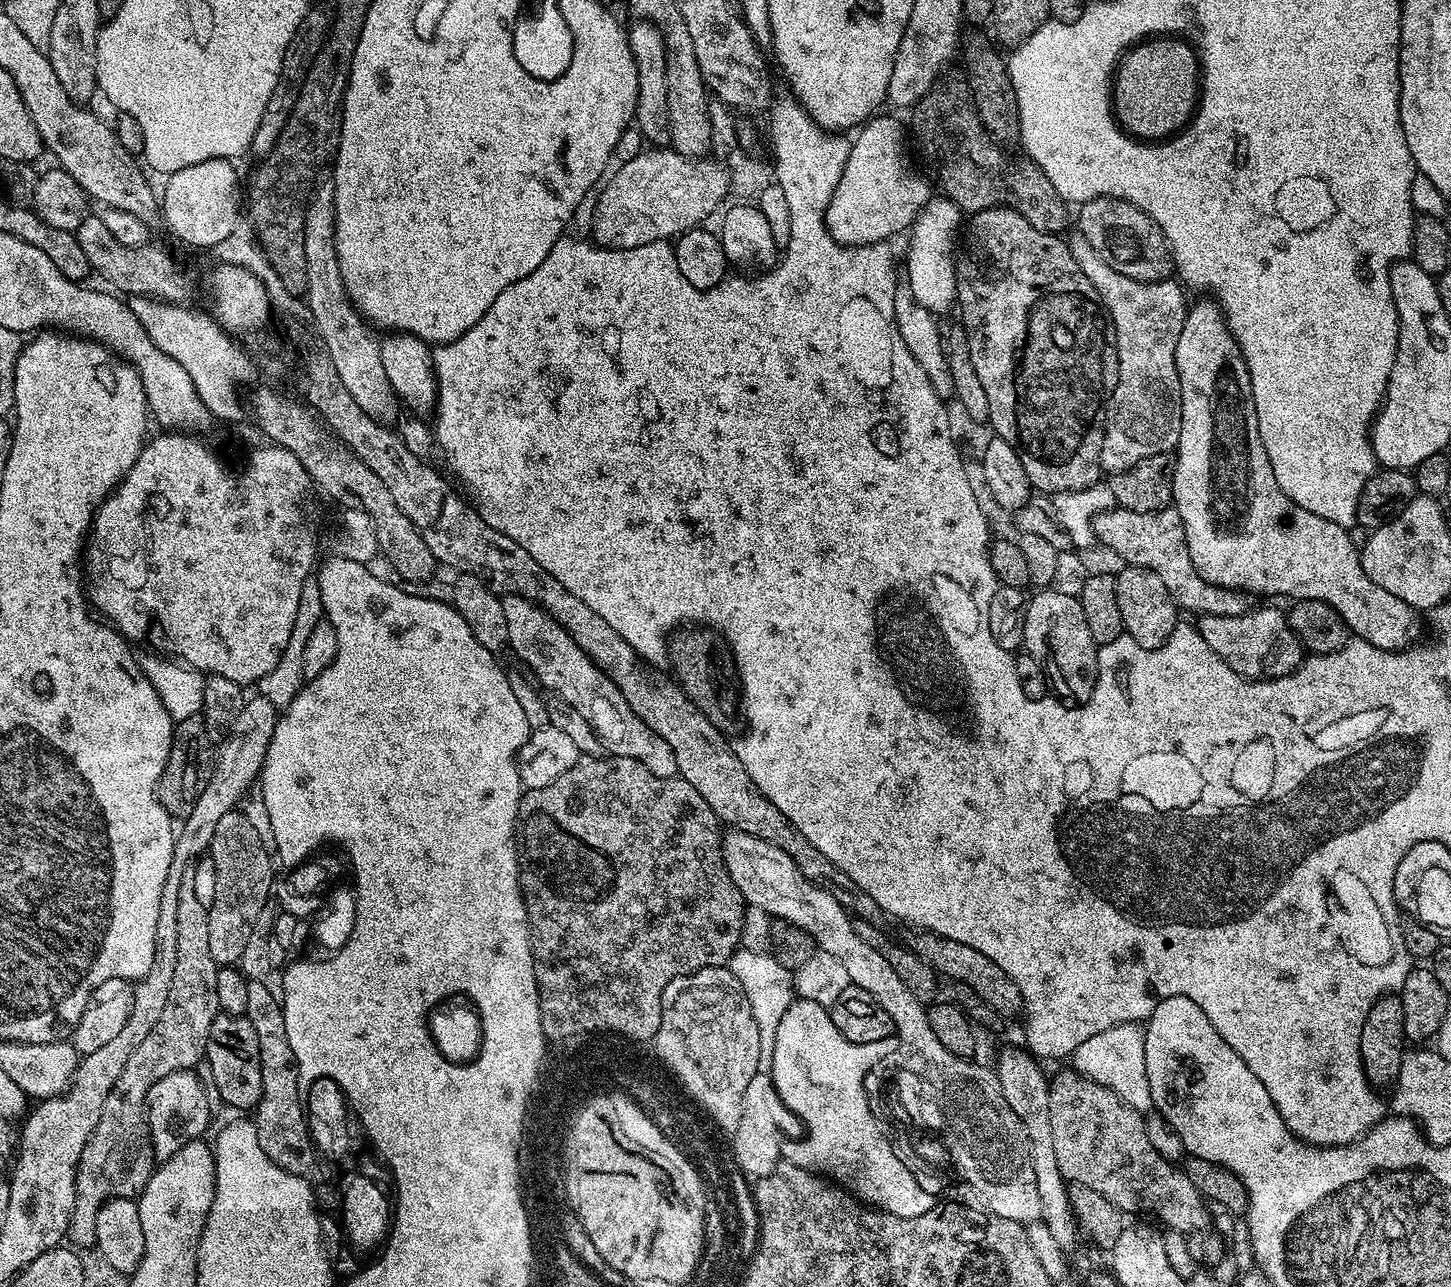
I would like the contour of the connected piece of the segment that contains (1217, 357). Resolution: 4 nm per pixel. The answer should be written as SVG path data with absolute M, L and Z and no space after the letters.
M1200 298L1197 304L1189 307L1186 318L1182 322L1182 334L1178 334L1178 346L1174 350L1174 358L1178 366L1178 378L1182 386L1182 434L1178 438L1178 446L1174 453L1176 458L1176 469L1174 470L1174 490L1172 491L1172 504L1176 513L1184 523L1186 534L1186 546L1190 550L1190 558L1198 570L1198 574L1206 582L1210 582L1219 588L1235 588L1241 592L1247 592L1256 596L1292 596L1293 601L1298 600L1326 600L1335 601L1340 588L1360 588L1360 632L1359 635L1365 640L1371 640L1376 647L1386 650L1404 650L1415 645L1420 636L1419 615L1414 614L1402 598L1394 598L1394 594L1382 590L1378 582L1366 578L1366 574L1360 565L1360 548L1348 535L1349 529L1338 526L1338 522L1326 522L1326 518L1318 518L1318 514L1310 514L1310 510L1302 510L1302 506L1295 504L1278 486L1274 478L1274 470L1270 466L1270 458L1266 458L1266 446L1262 446L1262 434L1258 434L1258 414L1254 410L1254 394L1250 386L1250 374L1246 362L1240 353L1240 347L1236 344L1228 323L1224 321L1224 311L1212 298Z

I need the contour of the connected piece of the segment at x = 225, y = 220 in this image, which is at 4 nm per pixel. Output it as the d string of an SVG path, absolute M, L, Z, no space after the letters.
M207 160L171 173L162 192L162 216L168 228L192 248L215 249L237 226L242 216L242 180L232 160Z

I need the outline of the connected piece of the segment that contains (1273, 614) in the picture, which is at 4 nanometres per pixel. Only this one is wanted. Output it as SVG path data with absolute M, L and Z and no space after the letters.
M1260 608L1249 610L1243 616L1202 616L1198 627L1206 646L1245 680L1273 680L1288 676L1300 667L1306 656L1306 649L1288 624L1285 609Z

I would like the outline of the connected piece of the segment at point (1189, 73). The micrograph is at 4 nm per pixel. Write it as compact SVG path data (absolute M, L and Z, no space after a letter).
M1179 37L1150 38L1121 57L1113 79L1113 113L1121 128L1135 139L1158 142L1181 131L1199 101L1199 57L1193 45Z

